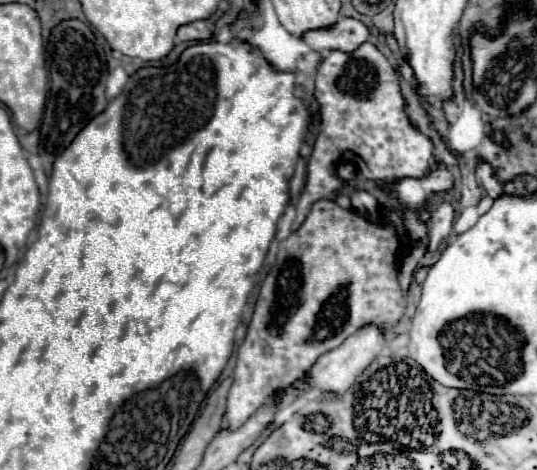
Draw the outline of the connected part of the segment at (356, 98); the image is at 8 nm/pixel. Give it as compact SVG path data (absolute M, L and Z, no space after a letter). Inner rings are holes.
M362 43L356 51L352 53L342 53L342 51L330 51L330 55L320 63L318 73L316 73L316 99L322 105L320 115L322 115L322 127L320 135L316 139L312 157L308 161L308 179L298 203L296 203L296 219L292 225L292 231L298 229L312 203L318 199L332 199L334 197L334 169L338 163L348 161L358 167L358 171L366 179L398 179L398 177L420 177L428 171L430 159L432 159L432 149L434 143L430 137L420 133L408 119L404 111L404 97L400 93L400 79L394 67L388 63L388 59L370 43Z

